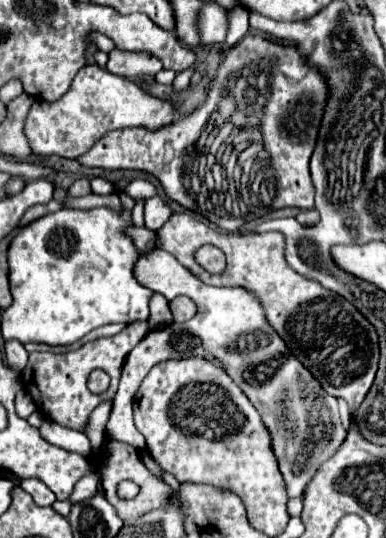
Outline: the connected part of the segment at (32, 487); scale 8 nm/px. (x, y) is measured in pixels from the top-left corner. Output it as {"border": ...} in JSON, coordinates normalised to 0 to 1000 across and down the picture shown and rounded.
{"border":[[[91,888],[60,892],[49,903],[54,903],[65,914],[75,914],[101,941],[122,941],[122,937],[142,933],[142,922],[127,914],[127,907],[122,907],[106,892],[91,892]]]}

